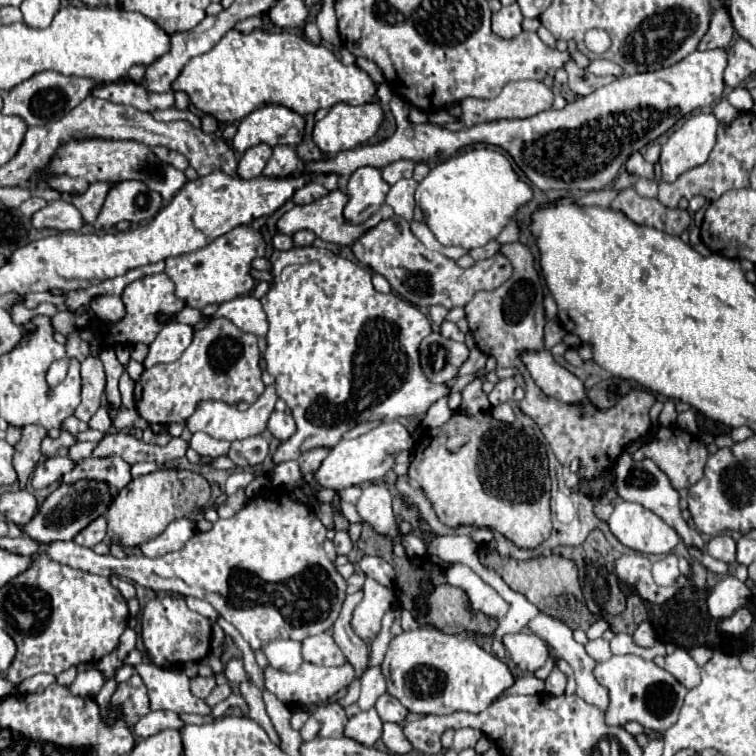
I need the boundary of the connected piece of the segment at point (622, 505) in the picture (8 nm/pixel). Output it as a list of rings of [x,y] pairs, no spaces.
[[[620,501],[608,519],[612,535],[638,553],[666,555],[680,541],[678,533],[640,503]]]

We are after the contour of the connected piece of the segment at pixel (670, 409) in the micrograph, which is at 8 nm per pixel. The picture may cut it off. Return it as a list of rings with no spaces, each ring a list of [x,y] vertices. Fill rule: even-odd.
[[[668,399],[668,401],[664,403],[662,415],[660,415],[660,425],[664,425],[664,427],[674,427],[674,425],[676,425],[676,409],[674,409],[672,399]]]

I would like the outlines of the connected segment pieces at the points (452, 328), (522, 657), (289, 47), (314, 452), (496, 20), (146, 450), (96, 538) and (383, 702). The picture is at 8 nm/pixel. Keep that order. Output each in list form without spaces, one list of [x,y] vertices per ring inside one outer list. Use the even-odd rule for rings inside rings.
[[[444,321],[444,323],[440,325],[440,333],[442,333],[446,339],[452,339],[452,341],[464,341],[464,333],[458,329],[456,323]]]
[[[520,631],[520,633],[512,633],[512,635],[504,635],[502,643],[508,649],[512,661],[520,669],[524,669],[524,671],[534,673],[548,659],[546,643],[538,635],[534,635],[530,631]]]
[[[230,29],[208,53],[194,57],[180,77],[174,81],[174,91],[186,91],[196,109],[206,115],[216,117],[220,123],[238,123],[242,117],[252,113],[262,105],[284,105],[300,115],[316,113],[320,107],[330,109],[336,103],[364,105],[376,103],[376,83],[358,65],[344,65],[330,49],[324,45],[312,45],[308,39],[294,33],[266,33],[256,29],[252,33],[240,33]]]
[[[318,447],[318,449],[310,449],[310,451],[302,453],[300,459],[298,459],[298,463],[300,463],[300,471],[302,471],[304,475],[318,471],[318,467],[322,465],[324,457],[328,455],[328,451],[330,451],[330,449],[326,449],[326,447]]]
[[[518,3],[502,7],[500,11],[492,13],[492,31],[502,39],[512,39],[522,31],[522,13]]]
[[[114,433],[106,435],[100,445],[94,449],[92,457],[110,457],[118,455],[126,463],[134,465],[140,461],[172,461],[178,457],[184,457],[188,451],[188,441],[182,437],[172,437],[166,445],[156,445],[156,443],[144,443],[142,439],[136,439],[134,435],[128,433]]]
[[[100,517],[96,521],[92,521],[86,529],[82,529],[78,535],[76,535],[76,543],[82,545],[82,547],[94,547],[96,543],[100,543],[102,539],[106,537],[106,519]]]
[[[384,693],[376,701],[376,711],[382,721],[390,721],[390,723],[402,723],[408,715],[408,709],[398,699],[394,699],[390,693]]]

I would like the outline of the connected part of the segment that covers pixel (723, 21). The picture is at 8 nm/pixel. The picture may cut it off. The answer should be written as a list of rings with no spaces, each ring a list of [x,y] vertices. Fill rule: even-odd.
[[[720,7],[710,21],[710,29],[706,31],[706,35],[702,37],[698,51],[706,51],[706,49],[726,49],[730,45],[730,39],[734,35],[730,17],[726,13],[724,7]]]

